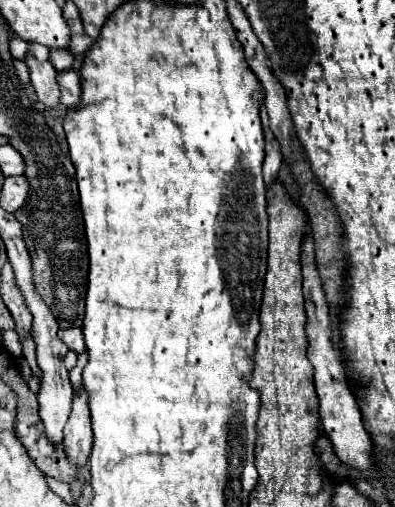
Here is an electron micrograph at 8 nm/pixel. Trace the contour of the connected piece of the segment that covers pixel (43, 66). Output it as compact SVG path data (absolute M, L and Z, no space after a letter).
M29 43L29 53L25 57L25 63L31 71L31 85L37 91L37 97L45 107L55 109L61 99L61 91L57 85L57 71L53 63L49 61L49 49L45 45L33 45Z

